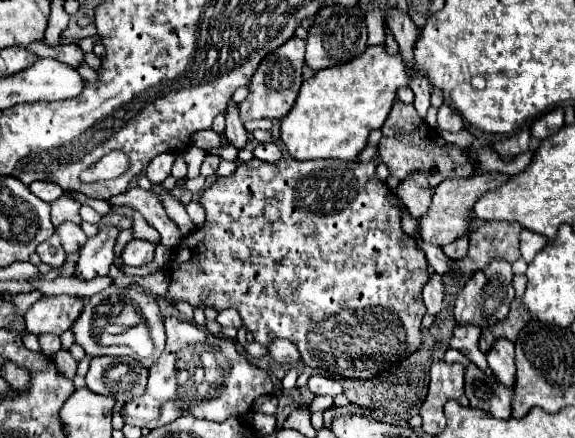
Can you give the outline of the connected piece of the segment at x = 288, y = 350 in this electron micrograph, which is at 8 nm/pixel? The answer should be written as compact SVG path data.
M273 340L267 346L267 350L273 356L273 360L279 364L297 364L299 362L299 350L289 340Z

